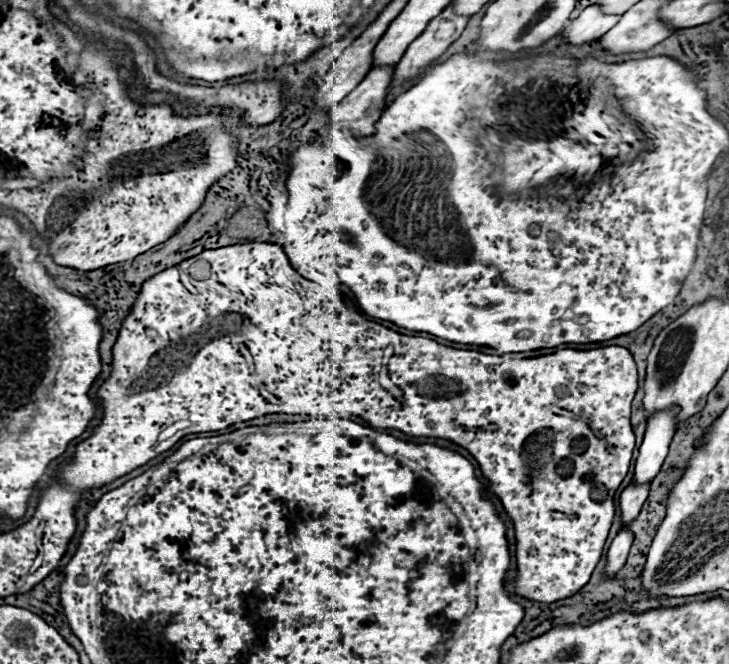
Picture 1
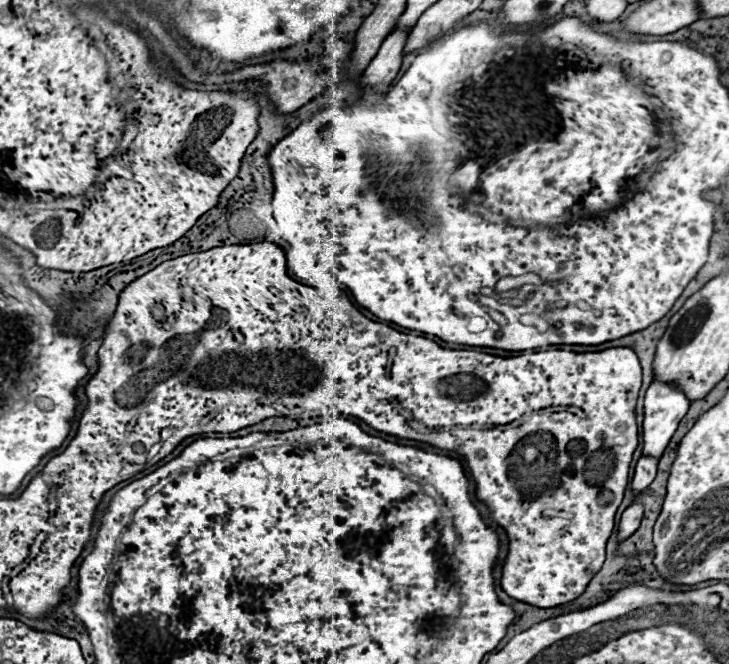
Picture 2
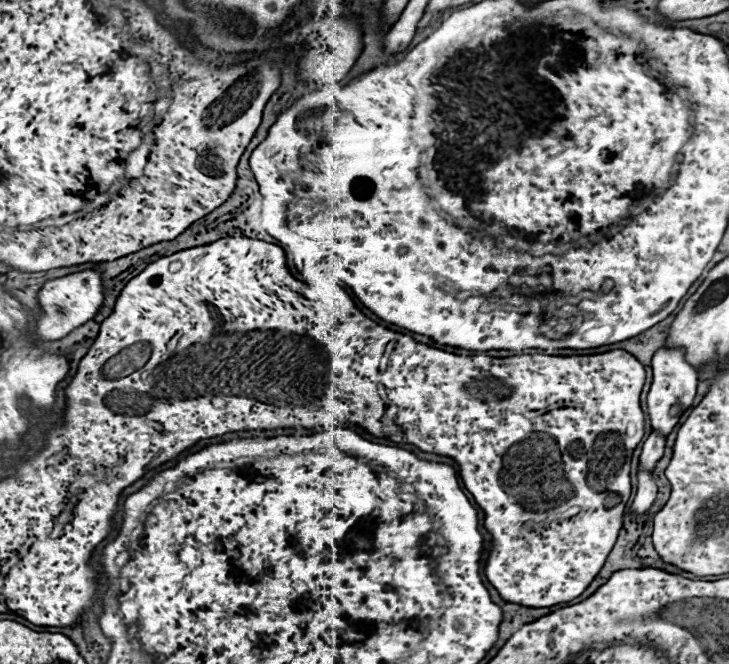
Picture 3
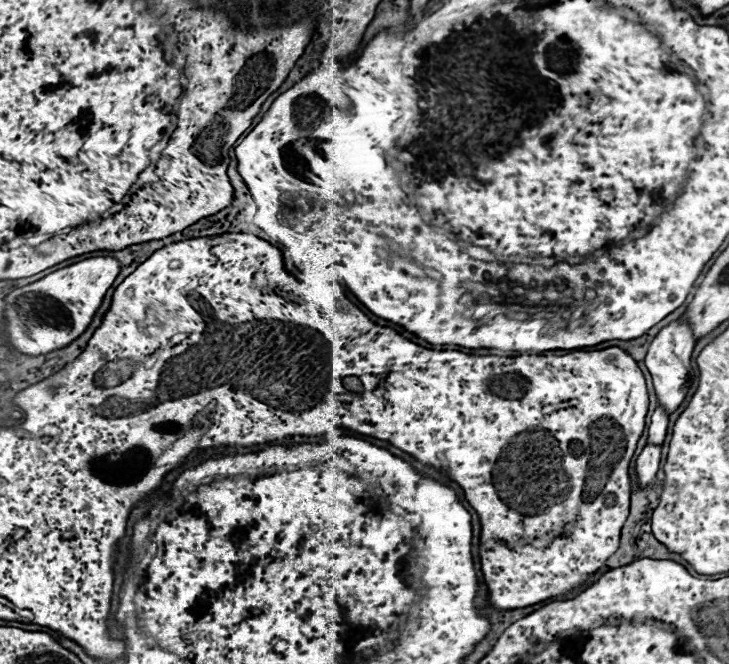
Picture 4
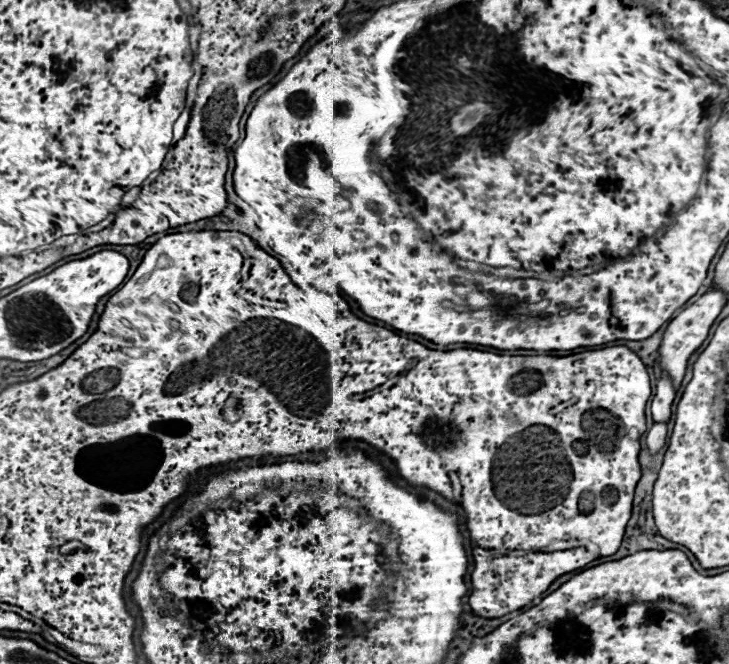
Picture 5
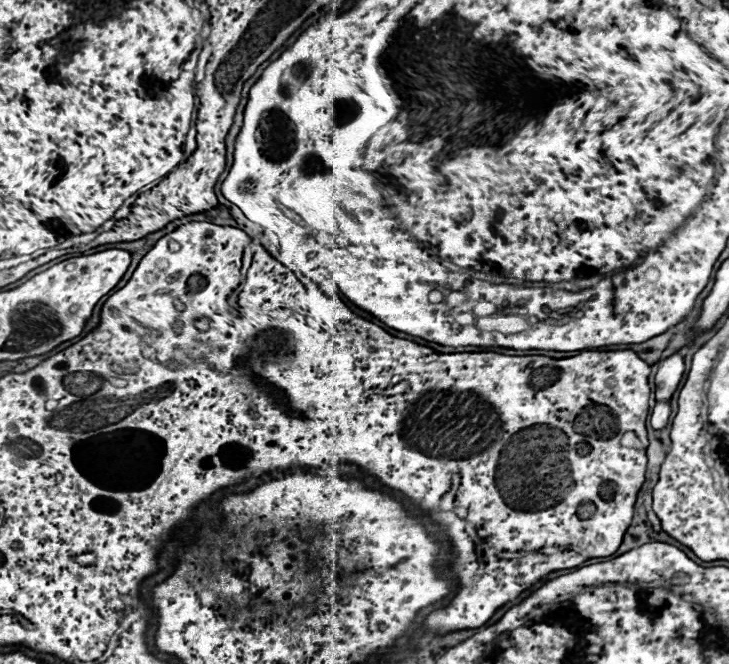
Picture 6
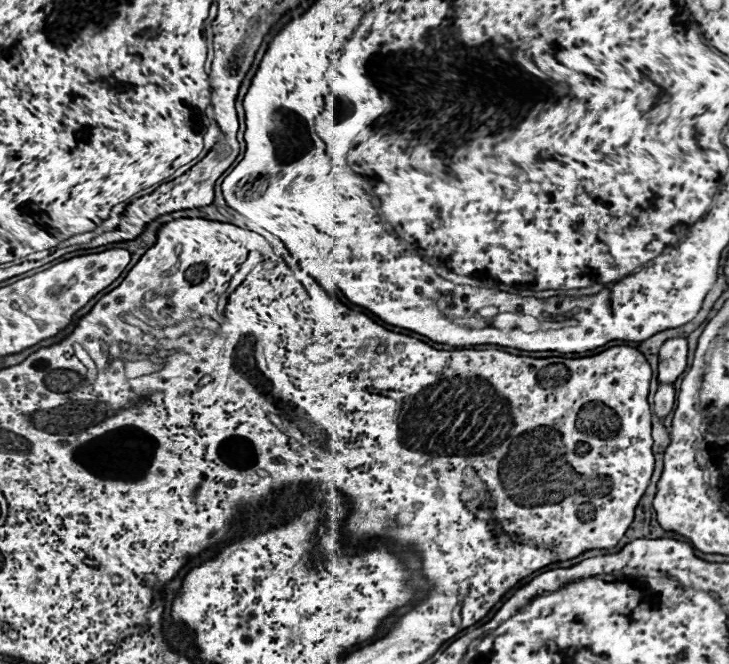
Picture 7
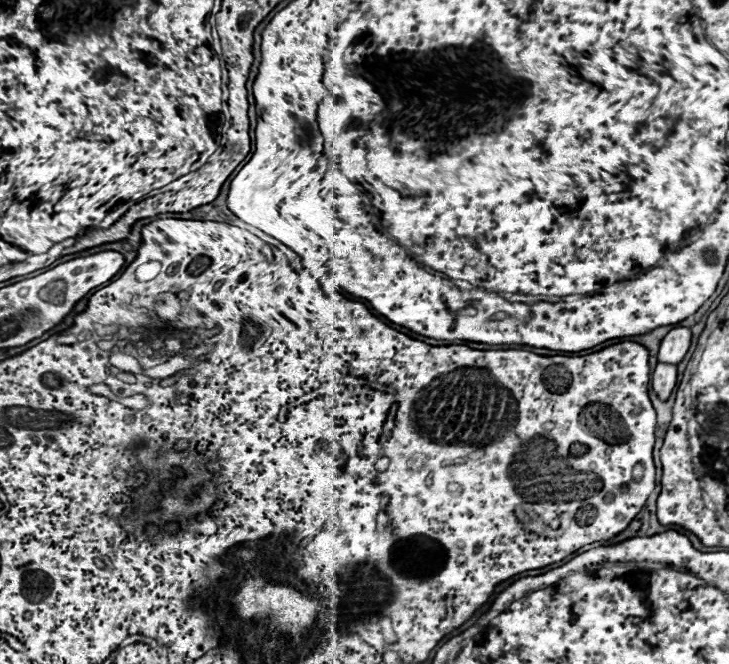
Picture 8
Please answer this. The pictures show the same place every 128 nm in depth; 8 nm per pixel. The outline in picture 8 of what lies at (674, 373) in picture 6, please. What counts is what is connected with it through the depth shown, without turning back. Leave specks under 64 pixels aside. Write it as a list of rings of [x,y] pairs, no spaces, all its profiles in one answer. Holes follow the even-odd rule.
[[[672,328],[660,344],[658,360],[678,364],[688,352],[688,346],[690,346],[690,328]]]

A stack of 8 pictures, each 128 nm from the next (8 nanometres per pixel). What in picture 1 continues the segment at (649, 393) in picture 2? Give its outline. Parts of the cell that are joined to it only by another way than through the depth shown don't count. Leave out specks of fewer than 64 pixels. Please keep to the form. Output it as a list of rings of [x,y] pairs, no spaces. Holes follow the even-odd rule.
[[[672,406],[668,410],[656,410],[646,422],[644,442],[640,446],[640,456],[634,466],[636,482],[650,482],[662,468],[664,456],[668,456],[668,444],[676,432],[676,416],[678,408]]]

